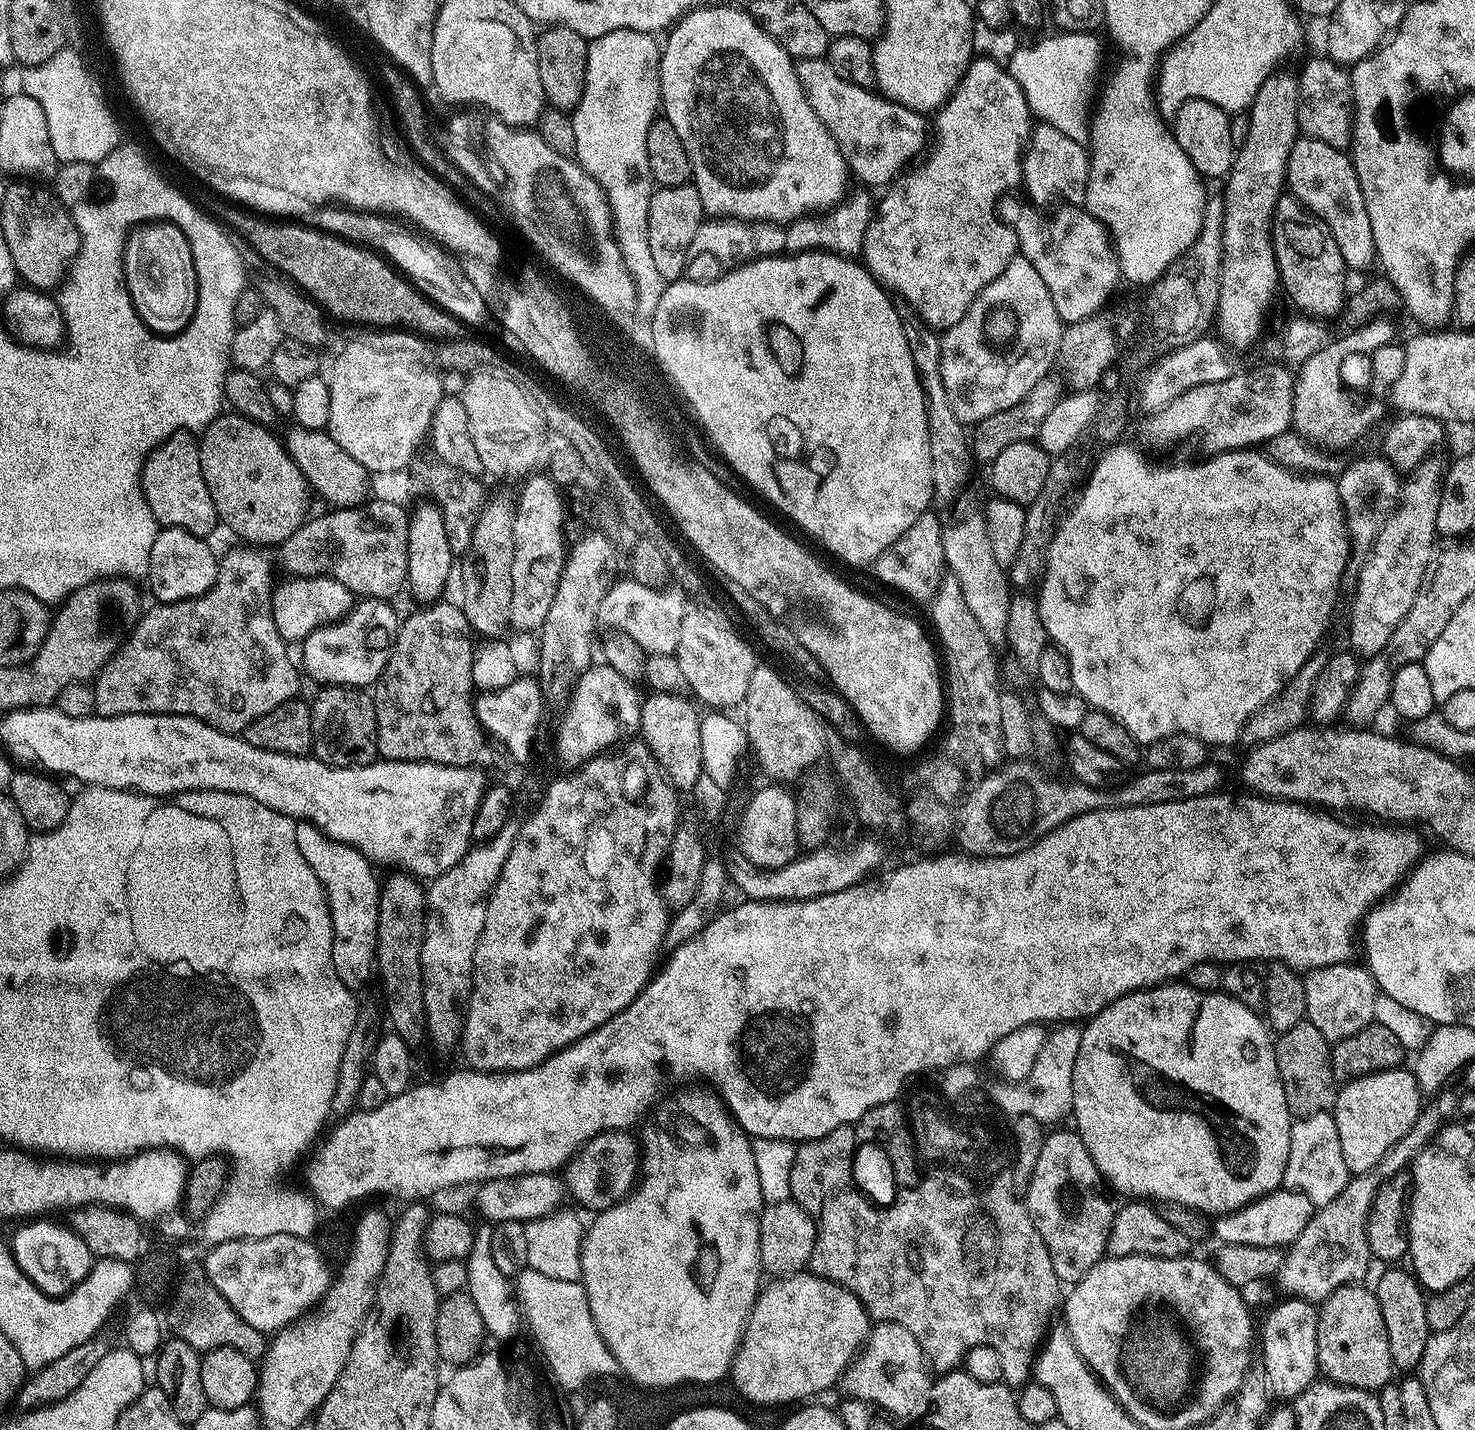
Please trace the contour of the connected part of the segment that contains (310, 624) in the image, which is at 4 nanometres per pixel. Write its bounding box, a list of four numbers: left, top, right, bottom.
[272,576,354,642]

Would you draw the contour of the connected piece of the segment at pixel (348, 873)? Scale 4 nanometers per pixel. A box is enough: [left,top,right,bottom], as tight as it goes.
[297,823,381,990]

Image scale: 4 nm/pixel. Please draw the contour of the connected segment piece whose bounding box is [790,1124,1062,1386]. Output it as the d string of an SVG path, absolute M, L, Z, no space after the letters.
M843 1124L838 1126L838 1130L830 1130L830 1134L822 1134L822 1138L803 1141L794 1154L794 1166L790 1166L791 1199L801 1204L816 1223L816 1241L814 1250L808 1259L811 1275L821 1276L840 1284L843 1288L849 1288L860 1299L862 1306L868 1311L869 1317L873 1321L885 1320L894 1322L898 1326L906 1326L906 1330L910 1330L910 1334L914 1334L918 1346L922 1346L933 1373L943 1374L953 1371L963 1361L968 1351L981 1344L990 1346L1000 1355L1004 1380L1009 1385L1023 1386L1029 1383L1030 1375L1034 1370L1034 1351L1043 1339L1044 1322L1047 1320L1050 1310L1055 1304L1057 1307L1061 1303L1062 1285L1060 1279L1054 1274L1054 1262L1050 1262L1050 1250L1046 1250L1046 1242L1042 1242L1042 1234L1038 1234L1038 1230L1030 1218L1027 1203L1024 1203L1021 1197L1020 1200L1016 1197L1017 1189L1007 1179L1003 1179L996 1180L979 1190L961 1190L959 1187L950 1186L948 1181L938 1178L917 1184L915 1188L897 1191L896 1200L891 1205L877 1207L856 1187L852 1159L857 1147L855 1127Z

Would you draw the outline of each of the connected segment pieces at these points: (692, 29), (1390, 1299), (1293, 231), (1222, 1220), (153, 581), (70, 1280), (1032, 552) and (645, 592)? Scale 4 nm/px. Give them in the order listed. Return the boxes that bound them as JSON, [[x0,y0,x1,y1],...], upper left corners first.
[[660,6,850,225],[1374,1266,1430,1374],[1272,194,1346,318],[1214,1190,1314,1249],[146,527,220,604],[10,1220,94,1298],[1007,454,1090,590],[600,578,686,656]]

